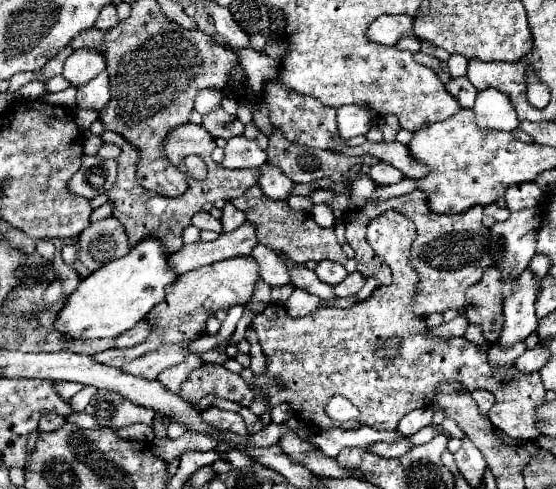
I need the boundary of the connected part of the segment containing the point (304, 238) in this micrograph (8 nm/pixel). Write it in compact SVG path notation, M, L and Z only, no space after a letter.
M259 186L249 188L241 198L231 200L239 210L245 210L247 220L257 224L257 240L263 242L267 248L271 250L279 250L285 252L293 262L321 262L321 260L331 260L337 262L341 266L347 264L347 256L343 254L337 238L335 238L335 228L321 228L311 214L303 214L303 212L291 212L287 202L283 200L271 200L263 194L263 190Z

